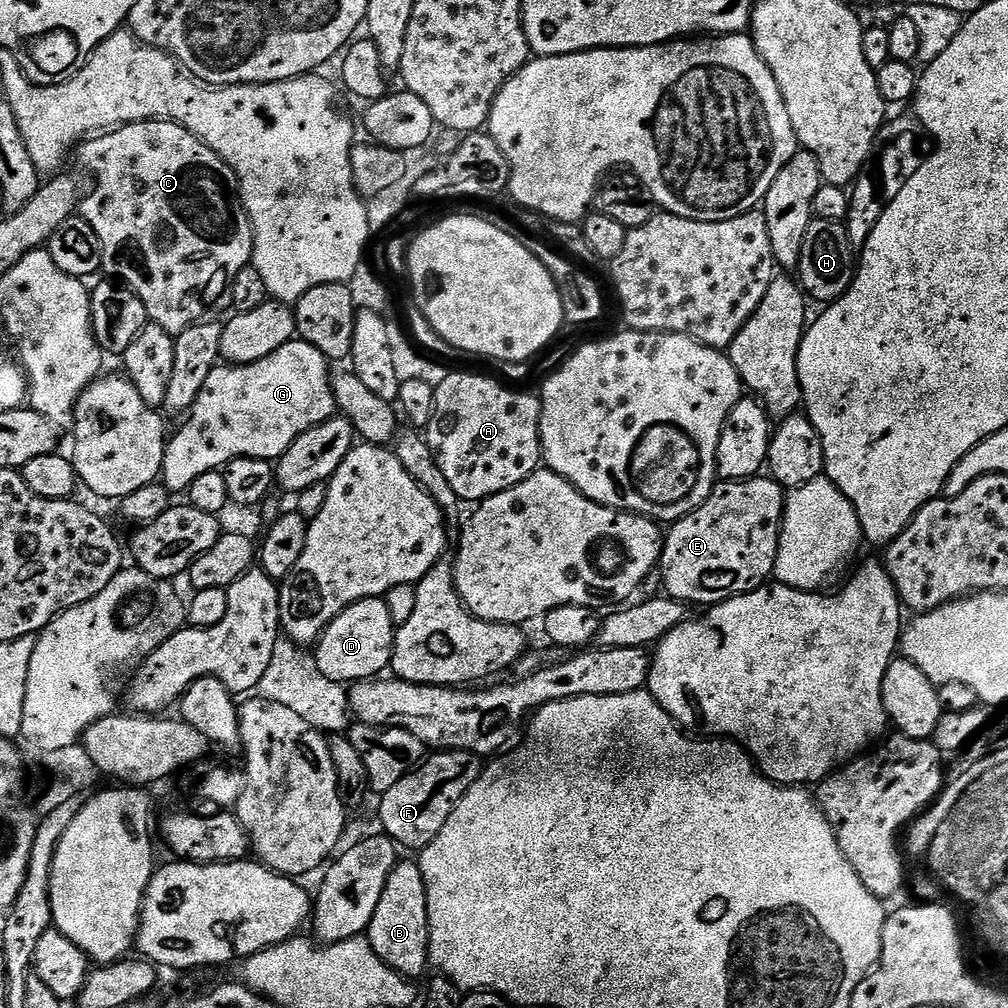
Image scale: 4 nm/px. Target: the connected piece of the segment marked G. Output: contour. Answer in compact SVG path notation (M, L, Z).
M293 338L286 346L274 350L274 354L253 364L217 366L210 378L206 378L202 390L198 390L198 398L192 411L179 425L181 428L173 436L171 433L167 441L162 473L164 487L172 494L187 493L194 478L223 469L230 461L243 456L273 462L279 460L298 438L298 434L337 415L336 399L332 393L332 376L328 368L330 361L314 346L299 338Z

